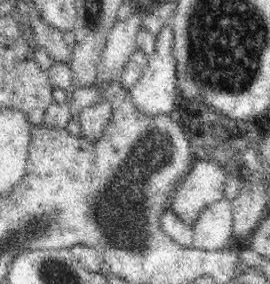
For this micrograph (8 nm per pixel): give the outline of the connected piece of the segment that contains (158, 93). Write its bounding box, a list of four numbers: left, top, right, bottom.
[129,20,180,114]

